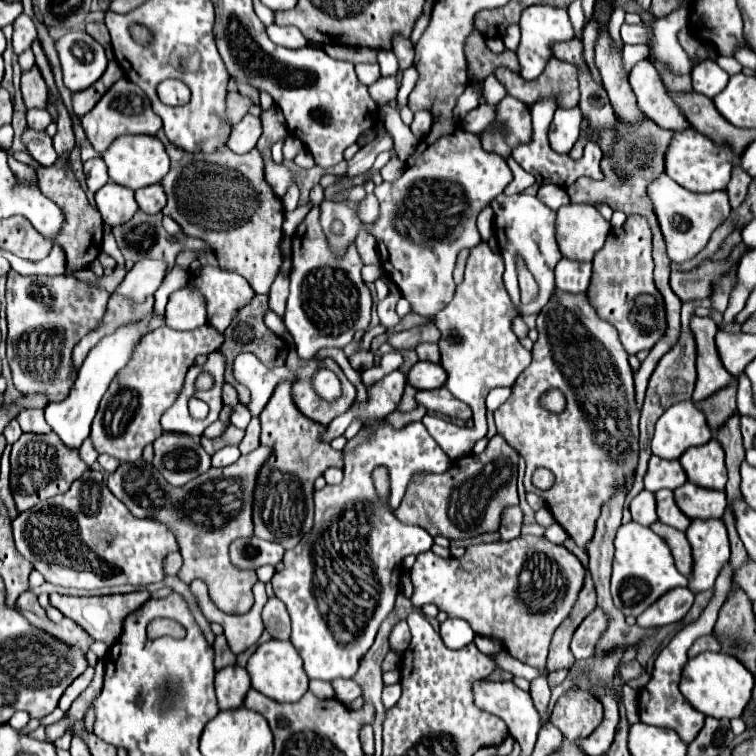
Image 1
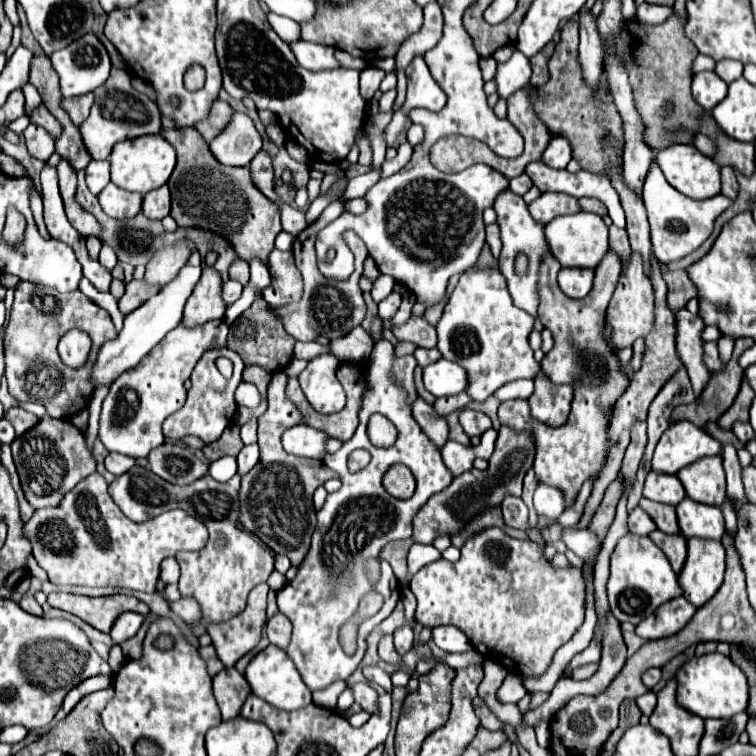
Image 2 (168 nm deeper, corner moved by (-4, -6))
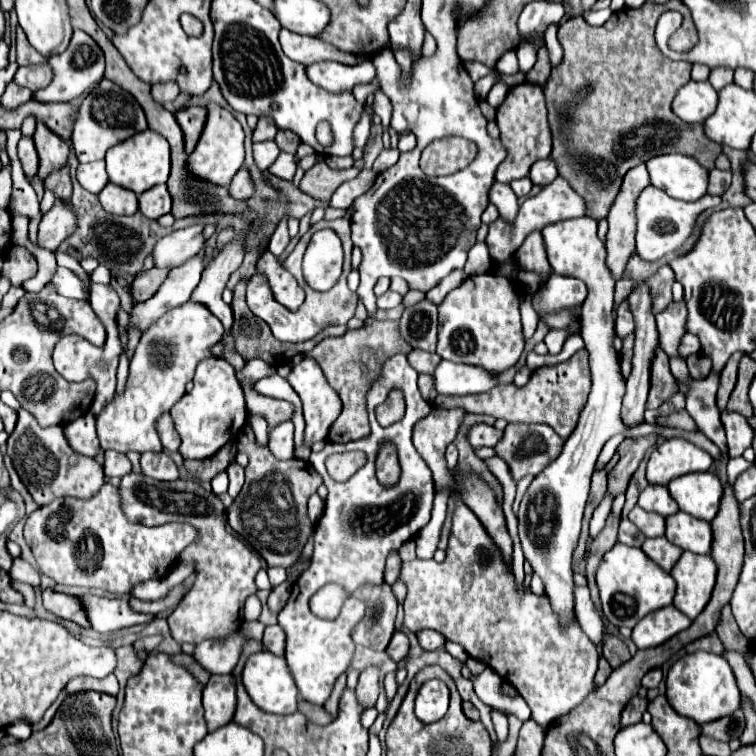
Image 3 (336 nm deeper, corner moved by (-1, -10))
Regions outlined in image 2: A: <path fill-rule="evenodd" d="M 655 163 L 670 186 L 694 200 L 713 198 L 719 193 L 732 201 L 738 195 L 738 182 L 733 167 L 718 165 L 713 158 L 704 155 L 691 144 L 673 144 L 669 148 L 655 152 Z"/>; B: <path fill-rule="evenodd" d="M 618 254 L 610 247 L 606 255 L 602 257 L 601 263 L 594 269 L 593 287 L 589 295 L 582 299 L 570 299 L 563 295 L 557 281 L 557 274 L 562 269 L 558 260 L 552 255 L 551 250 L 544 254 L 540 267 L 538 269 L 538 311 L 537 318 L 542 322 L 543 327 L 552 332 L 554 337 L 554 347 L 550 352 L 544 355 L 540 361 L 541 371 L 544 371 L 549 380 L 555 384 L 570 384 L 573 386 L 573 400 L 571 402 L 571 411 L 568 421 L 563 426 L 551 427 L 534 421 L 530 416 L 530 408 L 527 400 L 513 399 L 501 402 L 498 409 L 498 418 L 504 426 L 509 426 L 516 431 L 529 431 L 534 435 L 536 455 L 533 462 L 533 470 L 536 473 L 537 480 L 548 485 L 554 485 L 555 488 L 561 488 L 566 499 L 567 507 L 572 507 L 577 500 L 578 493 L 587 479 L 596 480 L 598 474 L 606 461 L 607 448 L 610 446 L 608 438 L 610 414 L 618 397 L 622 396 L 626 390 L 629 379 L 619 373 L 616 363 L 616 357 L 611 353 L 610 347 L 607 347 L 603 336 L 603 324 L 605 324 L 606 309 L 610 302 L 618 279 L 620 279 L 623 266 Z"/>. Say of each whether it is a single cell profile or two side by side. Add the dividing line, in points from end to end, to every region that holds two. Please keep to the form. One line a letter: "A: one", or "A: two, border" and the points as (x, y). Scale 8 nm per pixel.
A: two, border (721, 165), (719, 168), (720, 192)
B: one

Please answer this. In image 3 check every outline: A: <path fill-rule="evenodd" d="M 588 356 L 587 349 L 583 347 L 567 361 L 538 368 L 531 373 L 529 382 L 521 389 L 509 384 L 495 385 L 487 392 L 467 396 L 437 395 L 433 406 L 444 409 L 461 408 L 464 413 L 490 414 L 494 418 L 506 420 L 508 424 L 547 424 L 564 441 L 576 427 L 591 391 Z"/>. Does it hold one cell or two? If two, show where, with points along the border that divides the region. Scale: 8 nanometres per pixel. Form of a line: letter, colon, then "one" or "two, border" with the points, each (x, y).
A: one

